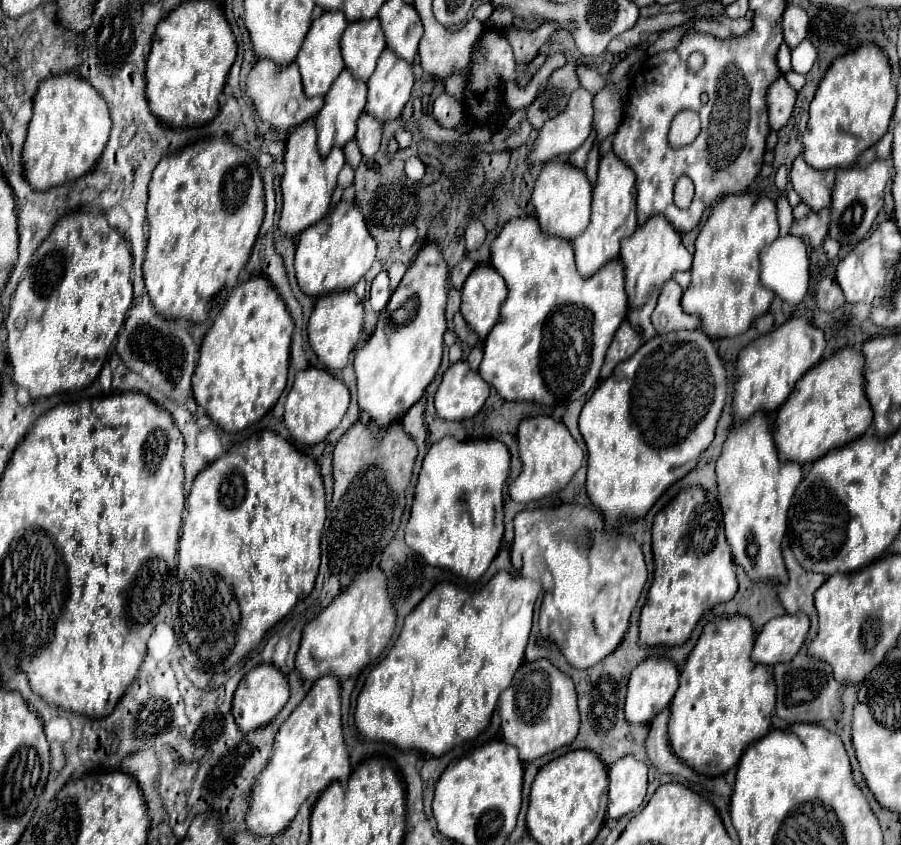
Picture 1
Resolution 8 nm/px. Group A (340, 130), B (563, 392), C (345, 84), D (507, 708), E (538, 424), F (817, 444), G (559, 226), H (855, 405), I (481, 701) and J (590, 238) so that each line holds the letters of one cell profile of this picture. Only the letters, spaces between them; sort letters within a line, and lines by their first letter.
A C
B
D
E
F H
G
I
J

